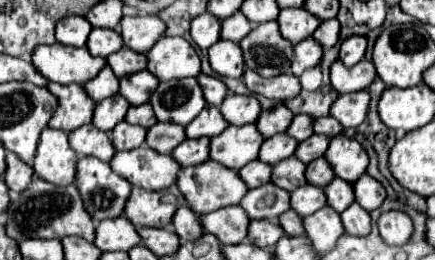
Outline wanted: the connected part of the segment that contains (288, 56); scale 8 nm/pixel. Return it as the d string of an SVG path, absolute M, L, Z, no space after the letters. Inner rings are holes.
M268 21L256 25L242 41L246 67L258 71L262 77L274 77L290 73L290 63L294 59L294 45L282 39L278 33L278 23Z

